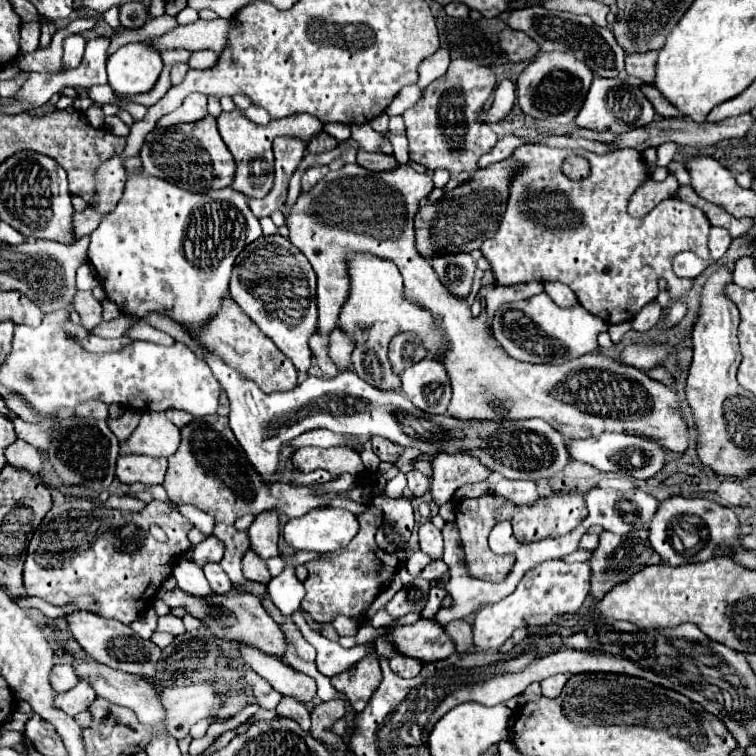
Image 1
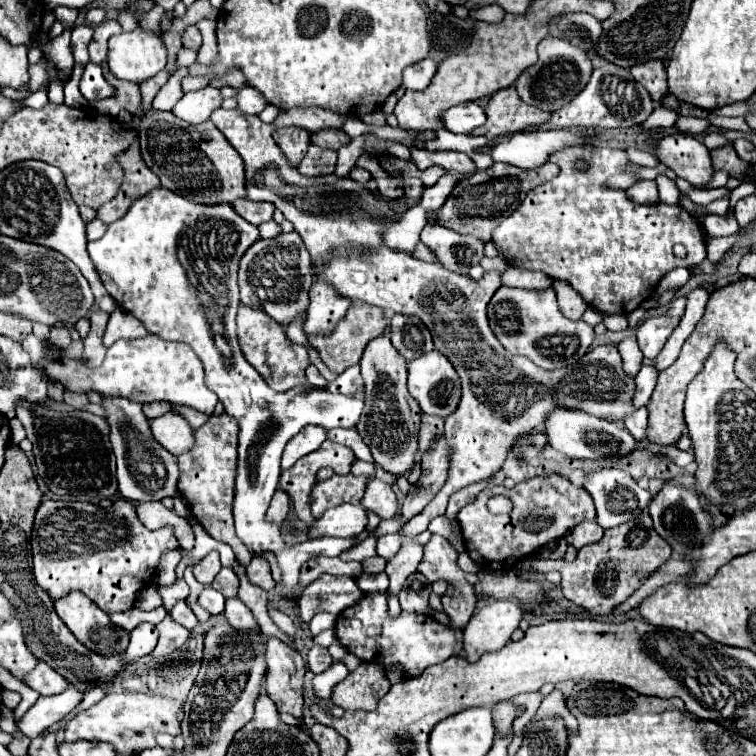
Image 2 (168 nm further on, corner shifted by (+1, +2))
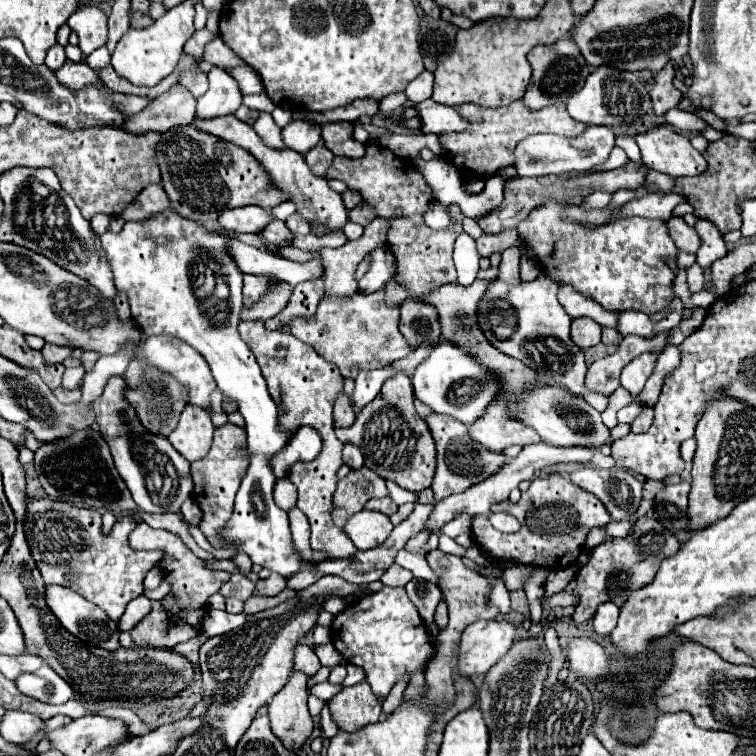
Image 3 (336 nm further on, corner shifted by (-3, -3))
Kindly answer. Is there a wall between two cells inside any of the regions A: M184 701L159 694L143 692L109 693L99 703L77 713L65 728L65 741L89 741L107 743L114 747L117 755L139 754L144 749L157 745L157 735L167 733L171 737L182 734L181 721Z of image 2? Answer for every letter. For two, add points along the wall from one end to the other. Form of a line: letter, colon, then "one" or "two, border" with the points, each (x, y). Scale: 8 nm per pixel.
A: one

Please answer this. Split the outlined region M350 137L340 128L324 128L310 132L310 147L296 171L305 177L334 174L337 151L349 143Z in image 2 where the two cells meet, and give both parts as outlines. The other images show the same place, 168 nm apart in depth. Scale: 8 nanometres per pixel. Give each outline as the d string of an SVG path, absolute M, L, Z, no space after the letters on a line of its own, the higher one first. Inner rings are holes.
M324 128L310 132L310 144L325 149L334 149L335 152L349 143L350 137L340 128Z
M310 144L305 157L301 160L296 171L305 177L321 177L334 174L337 163L337 152Z

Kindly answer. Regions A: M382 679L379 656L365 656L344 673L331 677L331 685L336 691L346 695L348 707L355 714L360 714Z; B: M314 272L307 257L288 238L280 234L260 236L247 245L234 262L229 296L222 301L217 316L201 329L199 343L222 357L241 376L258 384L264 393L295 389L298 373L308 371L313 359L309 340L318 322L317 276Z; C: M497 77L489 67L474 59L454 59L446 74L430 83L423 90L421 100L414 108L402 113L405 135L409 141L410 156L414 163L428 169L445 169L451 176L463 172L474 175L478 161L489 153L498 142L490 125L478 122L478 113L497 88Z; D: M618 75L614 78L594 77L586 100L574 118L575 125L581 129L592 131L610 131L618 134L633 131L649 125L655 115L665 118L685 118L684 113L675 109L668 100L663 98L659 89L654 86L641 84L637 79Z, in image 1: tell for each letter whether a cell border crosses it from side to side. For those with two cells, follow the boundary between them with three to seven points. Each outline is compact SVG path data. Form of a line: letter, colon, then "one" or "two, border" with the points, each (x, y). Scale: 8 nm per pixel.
A: one
B: two, border (229, 296), (291, 360), (291, 363), (298, 372)
C: one
D: two, border (641, 84), (641, 91), (657, 114)

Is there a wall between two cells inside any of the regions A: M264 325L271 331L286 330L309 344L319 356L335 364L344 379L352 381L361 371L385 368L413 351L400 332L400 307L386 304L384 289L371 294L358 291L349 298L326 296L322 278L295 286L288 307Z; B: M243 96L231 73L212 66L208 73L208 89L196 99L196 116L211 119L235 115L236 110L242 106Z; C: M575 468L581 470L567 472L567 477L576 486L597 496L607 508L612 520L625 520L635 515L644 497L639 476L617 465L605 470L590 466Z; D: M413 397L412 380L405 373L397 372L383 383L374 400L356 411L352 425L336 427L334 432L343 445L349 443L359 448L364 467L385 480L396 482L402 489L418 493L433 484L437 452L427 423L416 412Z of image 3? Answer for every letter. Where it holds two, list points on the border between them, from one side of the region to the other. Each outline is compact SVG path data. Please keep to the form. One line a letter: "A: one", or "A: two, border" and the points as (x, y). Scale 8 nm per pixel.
A: two, border (324, 294), (318, 301), (315, 312), (312, 315), (294, 316), (285, 329)
B: one
C: one
D: one

